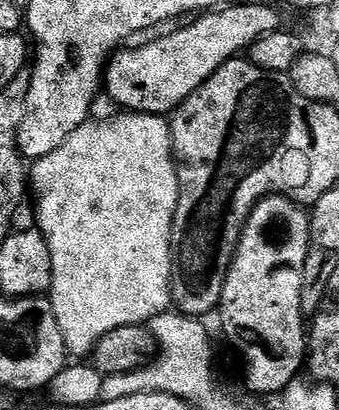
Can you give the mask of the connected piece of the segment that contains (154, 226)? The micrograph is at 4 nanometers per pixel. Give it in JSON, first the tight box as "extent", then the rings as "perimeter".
{"extent":[29,112,179,355],"perimeter":[[[119,112],[116,118],[108,122],[88,120],[77,127],[73,133],[49,156],[34,159],[29,170],[29,182],[33,194],[39,197],[39,222],[37,229],[49,244],[51,257],[51,288],[49,297],[51,307],[57,316],[57,324],[61,324],[61,336],[67,345],[68,355],[90,355],[91,351],[105,336],[105,332],[113,332],[113,328],[122,326],[138,326],[150,323],[159,314],[168,313],[171,301],[171,229],[177,212],[179,199],[179,172],[175,165],[175,155],[171,152],[171,123],[161,114],[136,114]]]}

